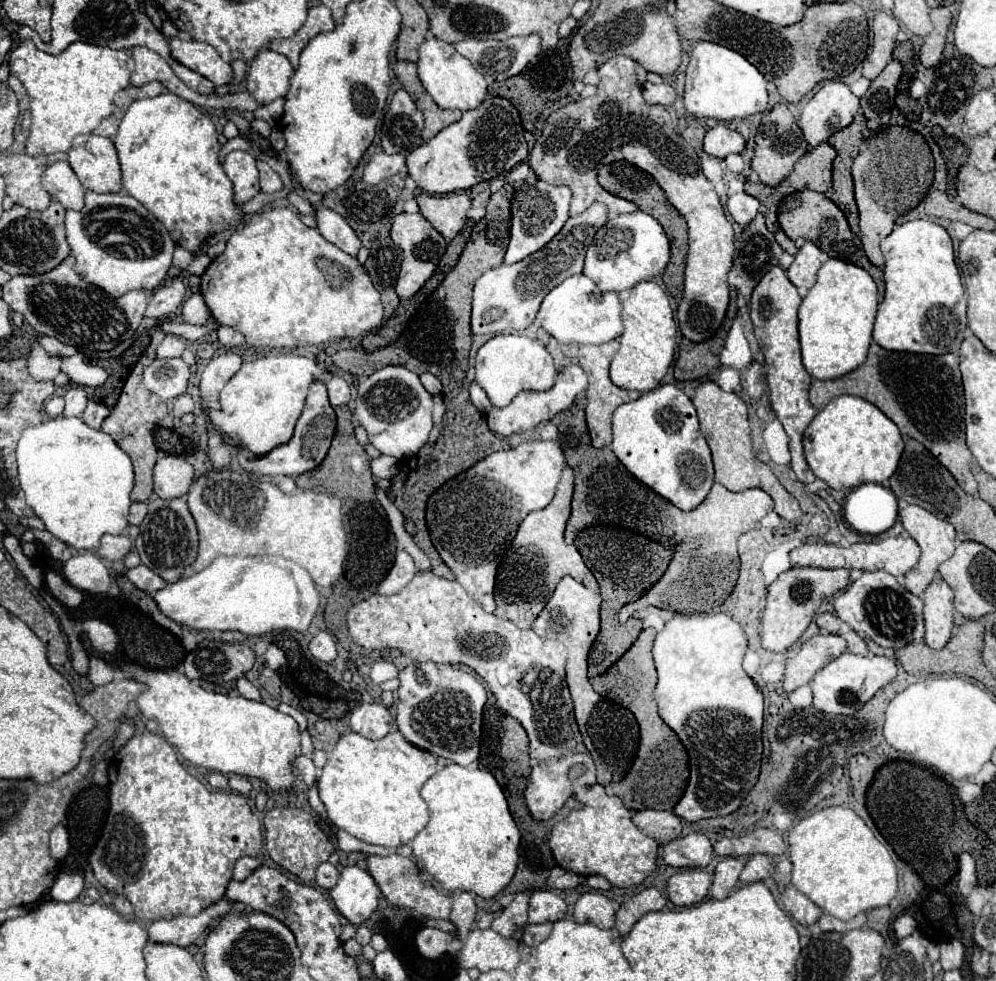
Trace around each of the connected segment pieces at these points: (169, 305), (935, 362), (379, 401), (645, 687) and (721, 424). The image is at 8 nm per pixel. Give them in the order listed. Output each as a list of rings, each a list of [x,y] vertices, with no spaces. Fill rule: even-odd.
[[[179,277],[173,279],[173,283],[169,287],[159,287],[153,295],[151,295],[151,301],[149,301],[149,307],[145,311],[145,317],[165,317],[169,315],[171,311],[175,311],[183,297],[185,297],[185,285]]]
[[[871,343],[867,361],[855,371],[831,381],[815,379],[809,389],[809,401],[815,409],[823,409],[831,399],[845,393],[877,405],[901,429],[903,435],[917,439],[925,449],[929,449],[931,455],[937,457],[941,465],[957,479],[965,493],[977,495],[977,481],[969,471],[971,451],[965,445],[965,401],[957,355],[895,353]]]
[[[401,365],[383,367],[359,383],[355,403],[357,421],[365,427],[369,443],[383,455],[397,459],[411,457],[427,443],[429,431],[433,429],[433,397],[425,391],[417,373],[411,373]]]
[[[643,629],[637,641],[631,645],[631,649],[603,675],[591,679],[593,689],[623,705],[629,709],[641,729],[641,741],[639,741],[639,755],[631,767],[631,771],[621,779],[619,783],[609,783],[605,791],[609,795],[617,795],[623,799],[623,805],[629,811],[641,811],[641,809],[657,809],[657,811],[673,811],[673,807],[679,803],[679,799],[685,793],[687,781],[689,781],[689,757],[687,751],[677,737],[677,733],[659,717],[657,705],[653,699],[655,683],[657,683],[657,671],[653,665],[652,647],[655,641],[653,629]]]
[[[705,381],[705,383],[701,383],[697,387],[695,397],[693,397],[693,405],[695,405],[697,415],[699,415],[701,433],[705,435],[707,445],[709,445],[711,455],[713,455],[715,481],[721,483],[723,487],[727,487],[729,491],[745,491],[745,489],[759,487],[765,493],[769,493],[771,499],[775,501],[775,513],[777,515],[781,515],[787,521],[799,519],[801,517],[801,509],[799,509],[797,499],[783,489],[783,485],[777,481],[777,477],[773,475],[769,465],[765,465],[763,461],[755,459],[753,451],[751,451],[747,407],[741,401],[741,397],[735,395],[735,393],[721,391],[719,385],[713,383],[713,381]]]

